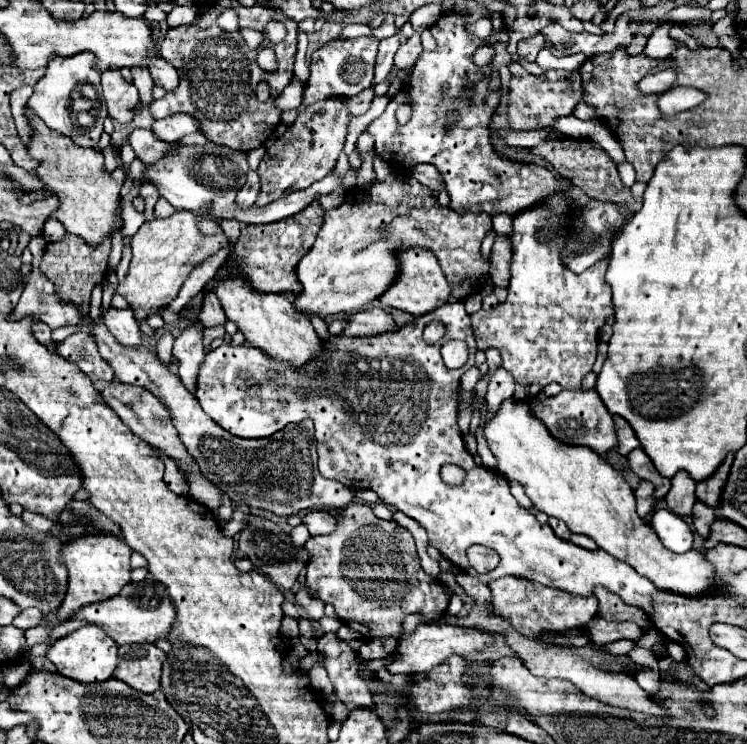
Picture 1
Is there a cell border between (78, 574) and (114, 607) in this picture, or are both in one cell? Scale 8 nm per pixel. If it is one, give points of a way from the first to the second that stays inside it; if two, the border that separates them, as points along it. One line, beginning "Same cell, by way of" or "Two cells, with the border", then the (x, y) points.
Two cells, with the border (24, 631), (43, 623), (50, 627), (64, 624), (73, 619), (73, 616), (82, 607), (120, 596), (122, 589), (132, 584), (132, 581)

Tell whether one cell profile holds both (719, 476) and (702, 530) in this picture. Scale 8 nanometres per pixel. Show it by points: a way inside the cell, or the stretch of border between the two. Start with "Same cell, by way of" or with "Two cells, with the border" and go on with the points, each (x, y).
Two cells, with the border (697, 501), (704, 502), (708, 507), (714, 509)

